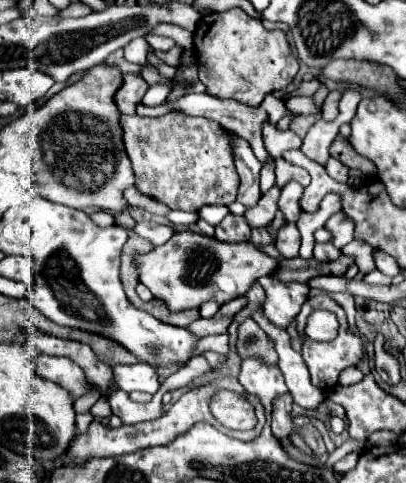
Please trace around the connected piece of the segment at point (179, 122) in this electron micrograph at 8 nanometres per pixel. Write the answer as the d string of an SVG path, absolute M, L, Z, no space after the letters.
M179 112L165 114L159 118L121 116L121 130L125 140L125 152L135 172L135 188L141 194L165 204L171 210L185 212L199 212L203 206L229 206L231 202L235 202L239 176L231 156L231 140L217 122L207 118L193 118Z

